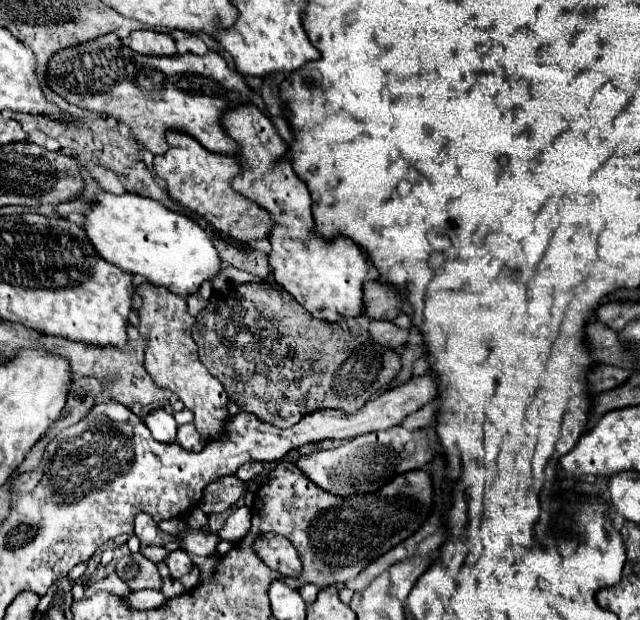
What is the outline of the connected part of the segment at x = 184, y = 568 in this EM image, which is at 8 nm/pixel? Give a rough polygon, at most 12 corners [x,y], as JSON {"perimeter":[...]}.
{"perimeter":[[183,549],[169,553],[171,577],[191,573],[193,561]]}

